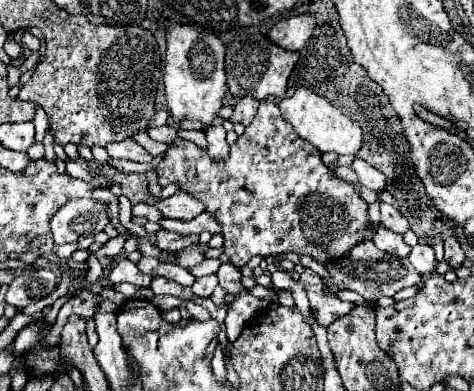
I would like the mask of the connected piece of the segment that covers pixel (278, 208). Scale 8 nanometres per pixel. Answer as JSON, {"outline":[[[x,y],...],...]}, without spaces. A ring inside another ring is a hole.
{"outline":[[[260,101],[254,121],[230,147],[228,159],[214,161],[192,141],[176,139],[164,153],[160,165],[156,167],[156,173],[162,187],[172,181],[180,183],[182,191],[202,201],[206,205],[206,211],[218,219],[224,235],[224,253],[236,267],[244,267],[254,255],[266,257],[290,251],[300,257],[308,255],[326,265],[348,255],[358,243],[372,239],[378,229],[378,225],[370,225],[368,203],[360,195],[356,195],[354,185],[342,177],[336,177],[334,171],[324,165],[322,153],[292,131],[292,127],[282,119],[280,109],[274,101]]]}

